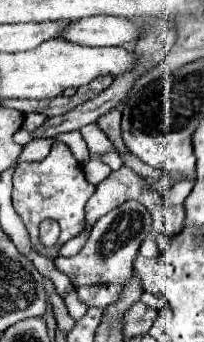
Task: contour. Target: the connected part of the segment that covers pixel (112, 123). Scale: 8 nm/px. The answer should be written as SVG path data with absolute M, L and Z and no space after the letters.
M114 108L110 110L106 116L100 116L98 118L98 126L102 128L102 132L110 138L110 142L116 144L116 152L126 156L128 154L128 148L124 146L122 138L120 138L120 110Z

